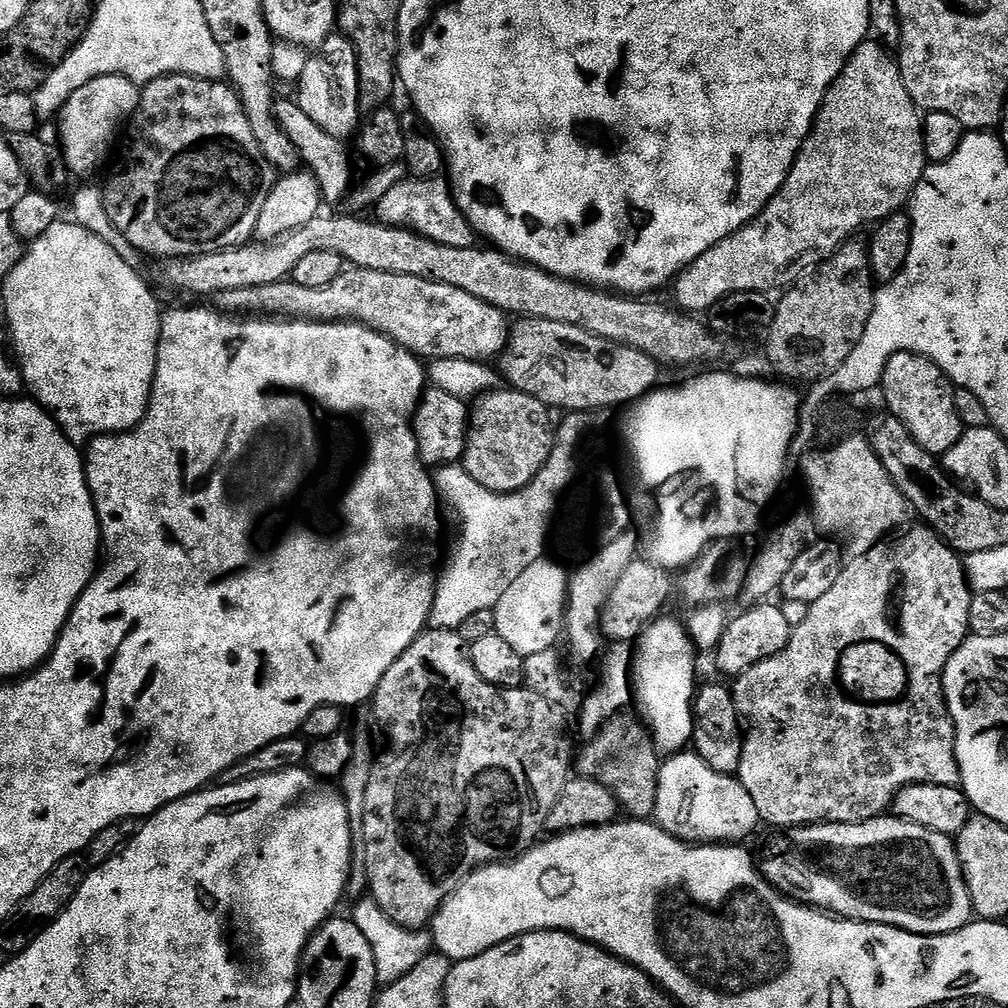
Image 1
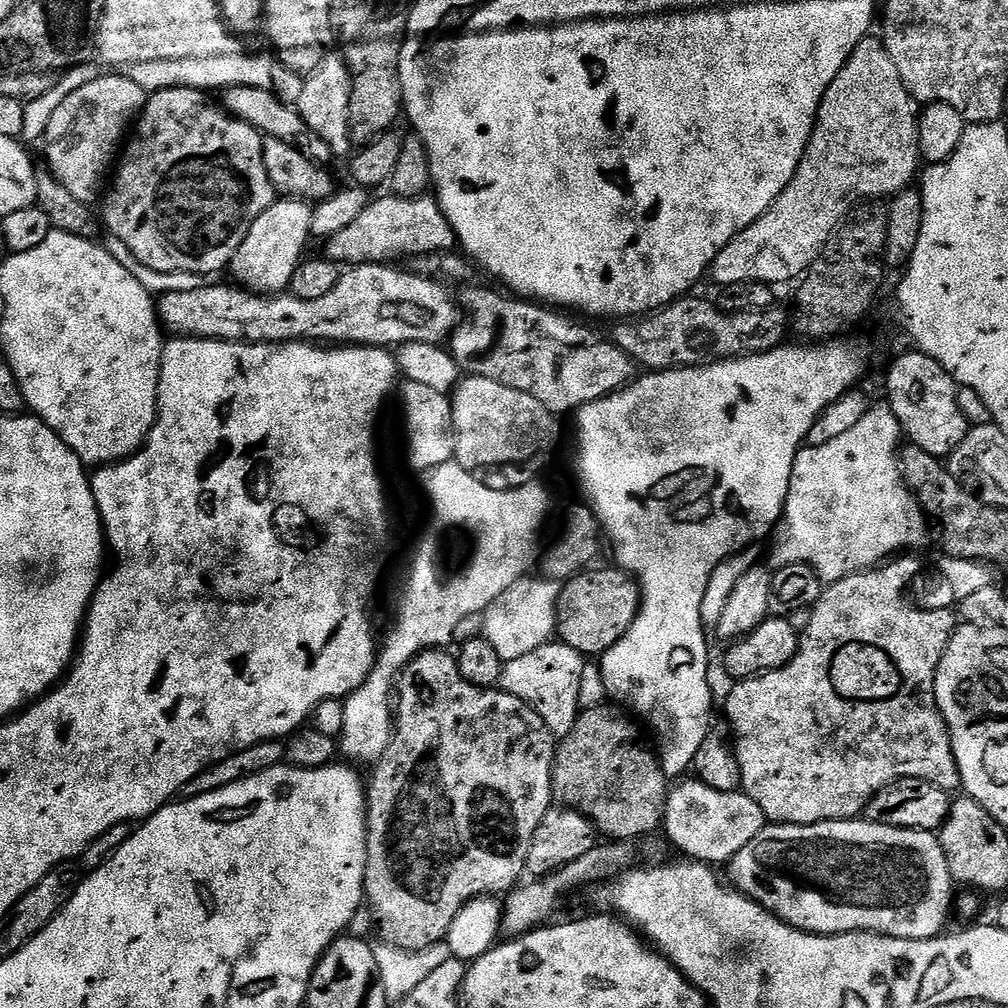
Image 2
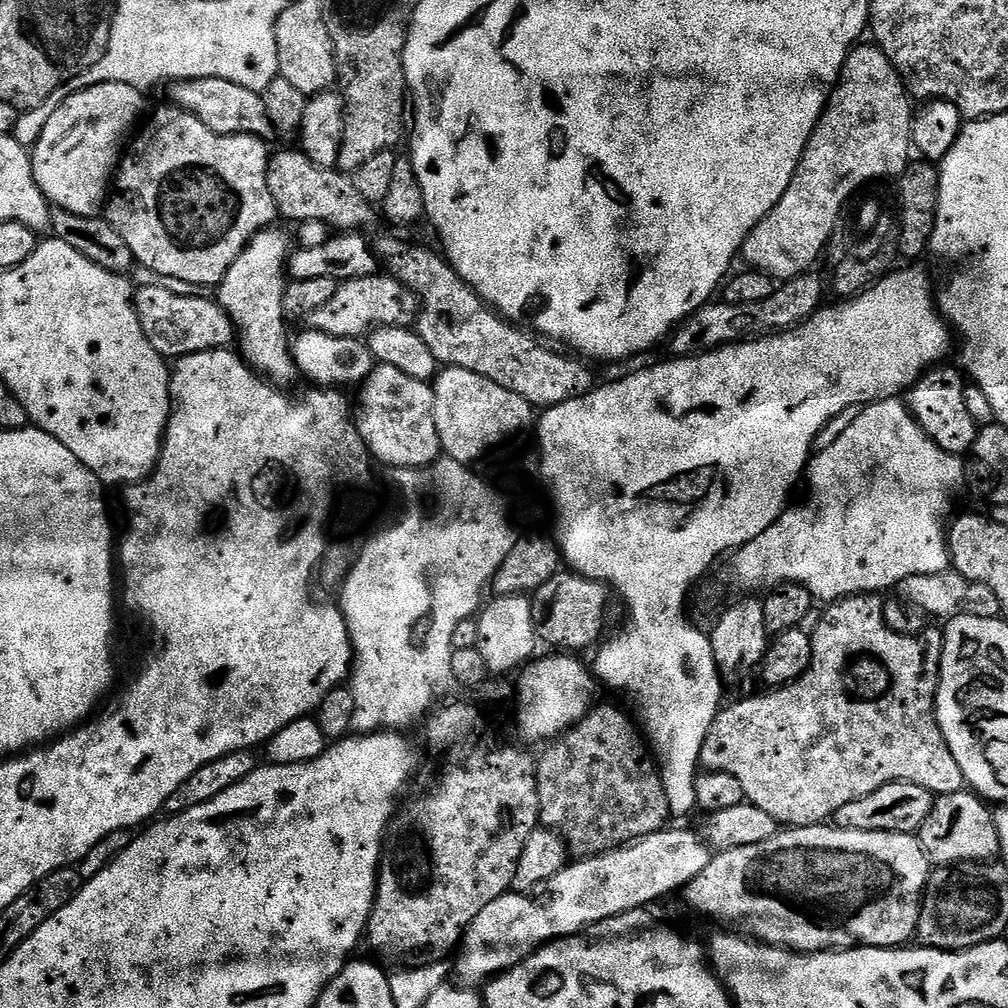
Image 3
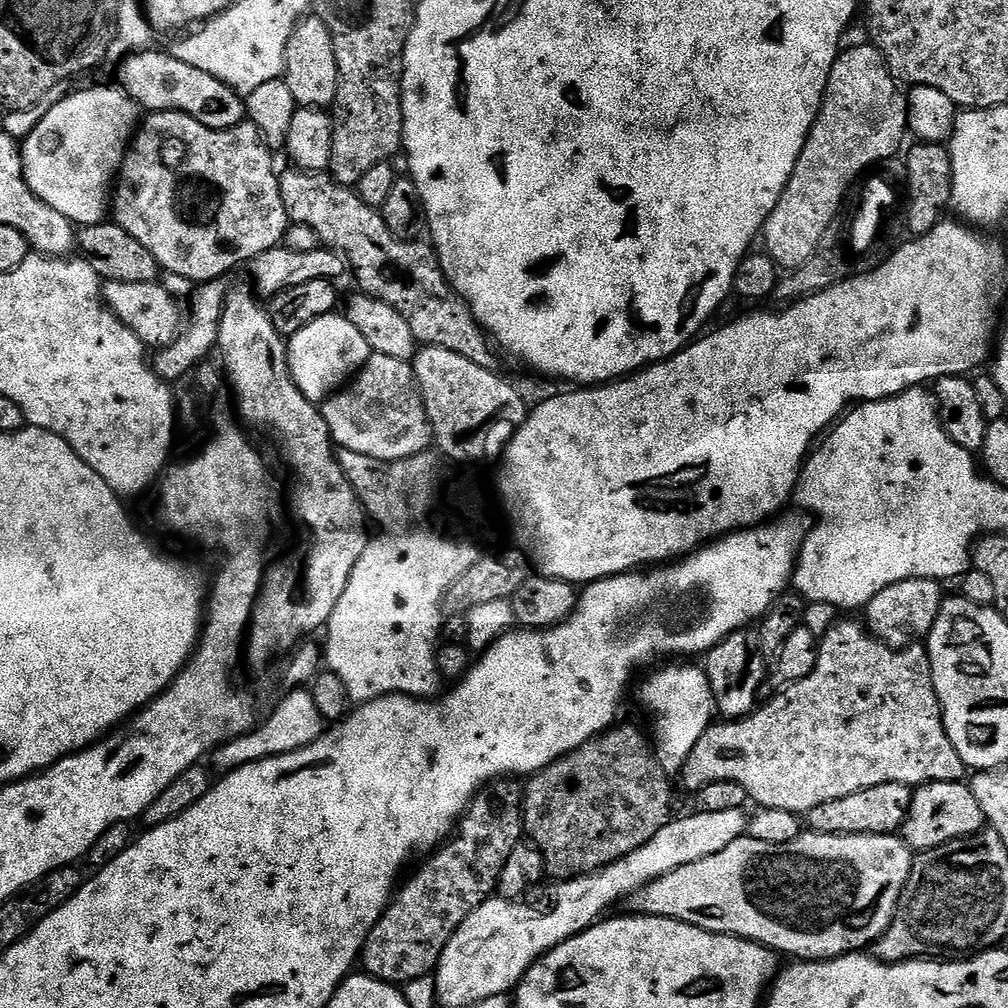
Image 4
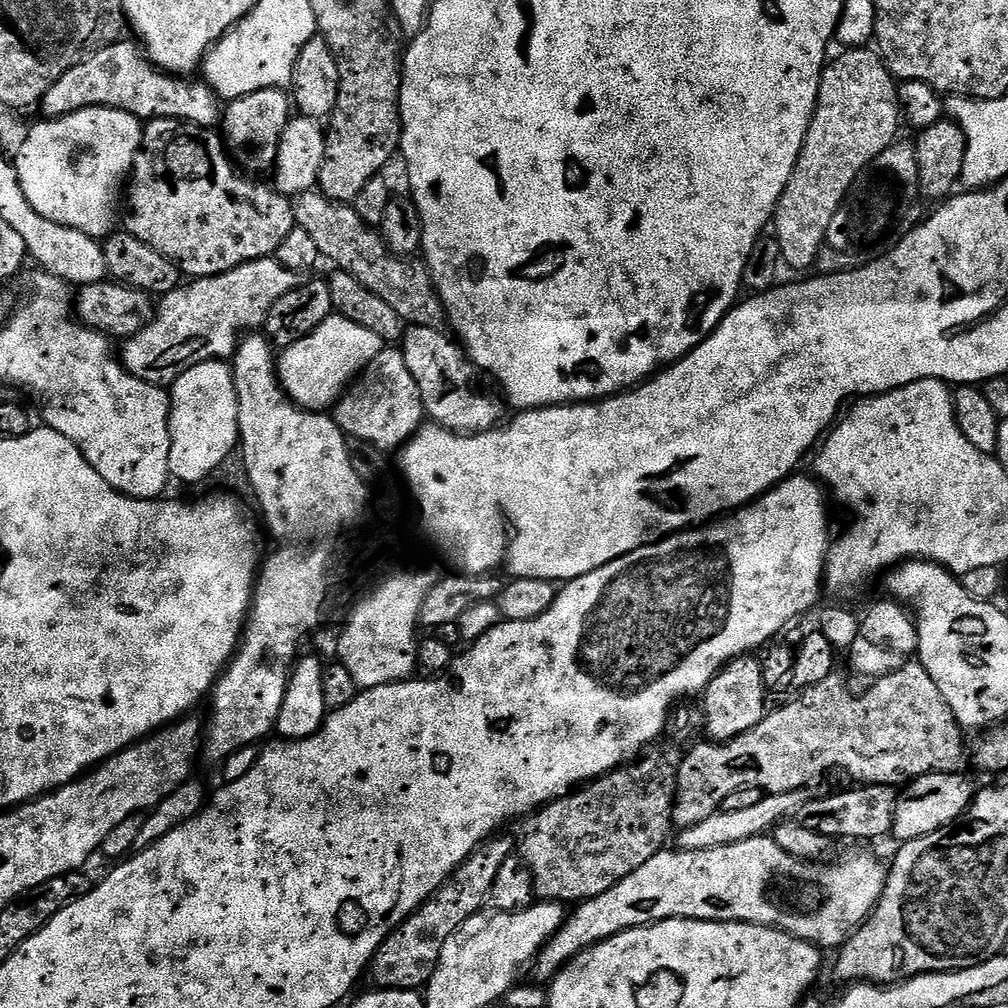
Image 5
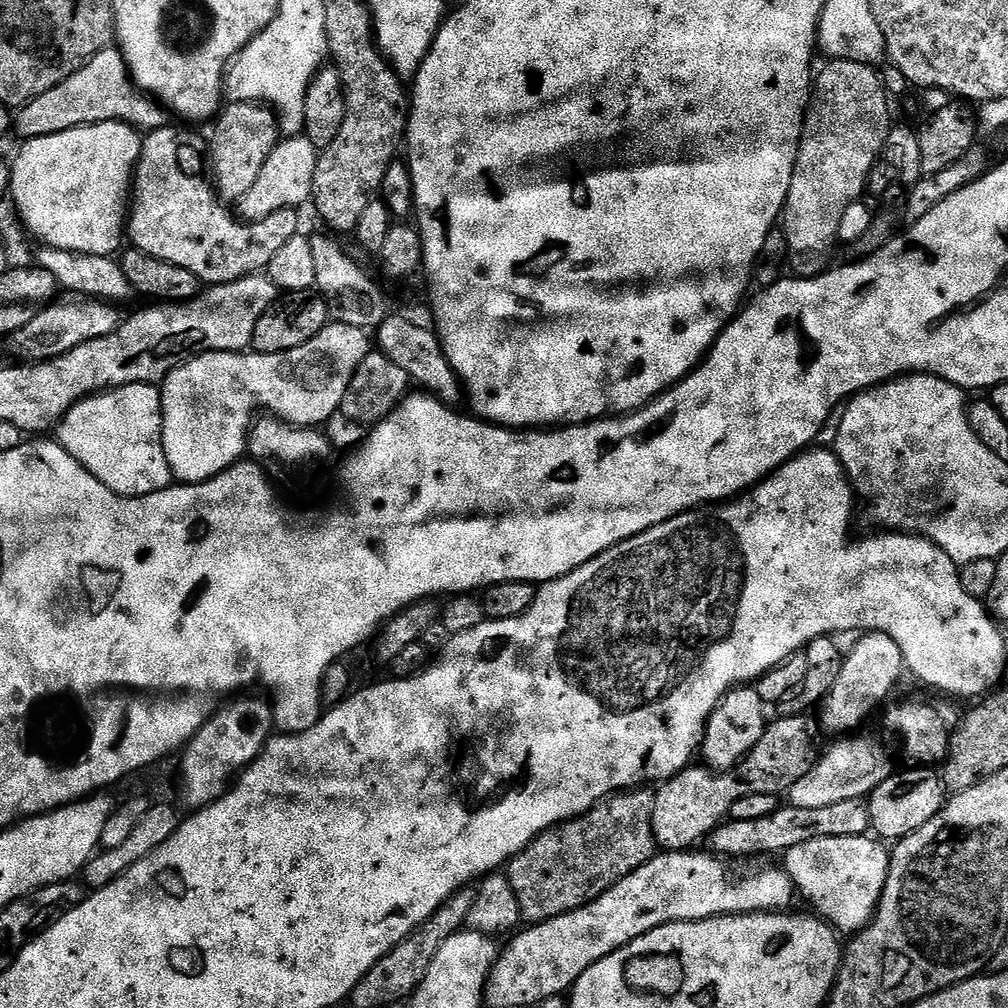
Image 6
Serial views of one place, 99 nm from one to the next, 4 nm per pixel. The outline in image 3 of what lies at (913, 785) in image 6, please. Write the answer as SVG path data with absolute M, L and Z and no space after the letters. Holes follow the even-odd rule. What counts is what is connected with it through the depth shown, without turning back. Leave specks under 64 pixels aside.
M971 790L936 796L930 814L922 822L918 839L929 861L936 866L992 862L1000 855L1000 839L993 809Z

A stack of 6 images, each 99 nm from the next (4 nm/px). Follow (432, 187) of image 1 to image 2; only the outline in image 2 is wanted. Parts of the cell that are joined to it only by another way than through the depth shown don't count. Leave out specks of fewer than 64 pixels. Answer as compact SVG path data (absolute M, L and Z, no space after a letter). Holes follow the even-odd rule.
M395 194L387 195L381 200L373 199L346 230L338 230L338 234L327 237L327 259L341 266L383 264L396 262L399 256L415 258L430 252L450 252L457 247L454 230L446 214L442 214L435 195L425 194L409 200Z

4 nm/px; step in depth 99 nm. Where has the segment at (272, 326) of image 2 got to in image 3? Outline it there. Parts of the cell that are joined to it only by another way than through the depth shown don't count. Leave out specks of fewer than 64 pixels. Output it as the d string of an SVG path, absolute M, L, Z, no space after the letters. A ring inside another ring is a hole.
M377 274L337 283L334 298L306 321L313 332L334 334L338 338L364 338L374 328L412 328L420 314L420 299L393 276ZM142 285L135 289L134 303L150 346L162 357L179 358L195 352L211 352L213 348L228 350L237 339L236 327L224 307L207 296L183 297L164 286Z

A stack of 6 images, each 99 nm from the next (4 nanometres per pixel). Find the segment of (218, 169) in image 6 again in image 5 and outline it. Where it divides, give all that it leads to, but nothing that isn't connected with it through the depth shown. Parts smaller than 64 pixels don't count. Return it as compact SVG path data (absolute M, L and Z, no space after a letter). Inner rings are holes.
M285 89L254 90L254 94L246 94L237 100L227 101L222 112L222 136L231 155L249 173L260 172L263 168L271 169L276 162L282 134L293 116L294 104Z

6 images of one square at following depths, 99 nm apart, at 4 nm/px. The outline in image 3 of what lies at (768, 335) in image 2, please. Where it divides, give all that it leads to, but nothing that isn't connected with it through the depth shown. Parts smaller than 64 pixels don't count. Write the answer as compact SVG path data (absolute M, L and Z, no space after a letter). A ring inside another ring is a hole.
M807 272L793 280L783 281L774 294L761 302L730 304L723 300L709 301L673 332L668 342L673 350L671 353L680 358L697 355L701 349L711 350L724 344L735 344L741 340L788 331L803 324L821 307L824 288L826 292L825 281L823 284L821 278L814 273Z

